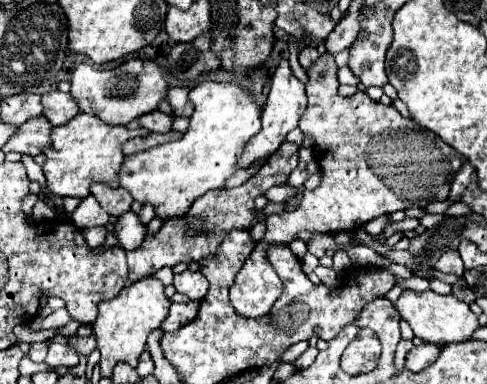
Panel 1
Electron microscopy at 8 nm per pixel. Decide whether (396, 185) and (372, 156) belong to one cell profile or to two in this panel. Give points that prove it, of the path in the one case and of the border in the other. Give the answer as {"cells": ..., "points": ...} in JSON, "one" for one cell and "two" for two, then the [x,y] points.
{"cells":"one","points":[[382,170]]}

